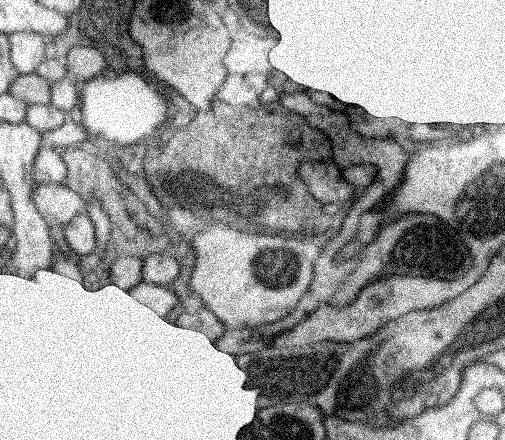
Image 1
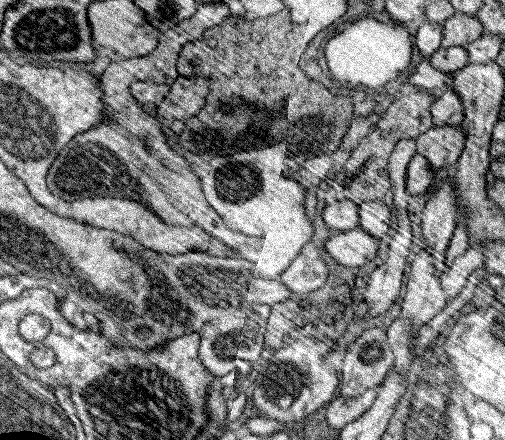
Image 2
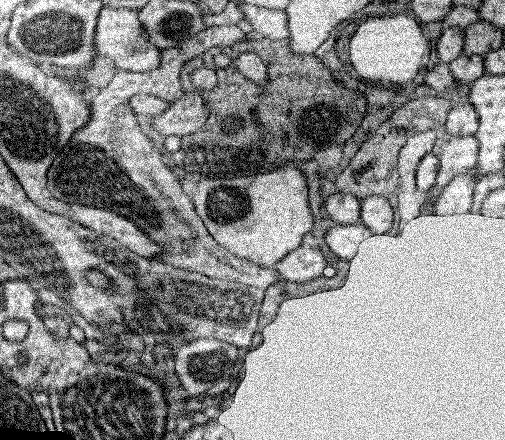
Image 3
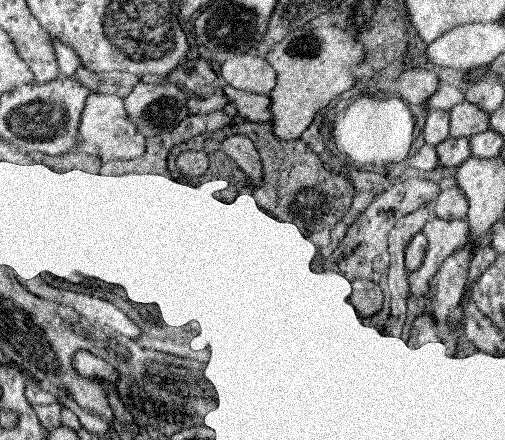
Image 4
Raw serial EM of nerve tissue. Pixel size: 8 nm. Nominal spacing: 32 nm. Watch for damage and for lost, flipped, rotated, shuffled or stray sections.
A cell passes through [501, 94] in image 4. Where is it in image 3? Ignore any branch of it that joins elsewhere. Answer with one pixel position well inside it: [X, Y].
[499, 7]

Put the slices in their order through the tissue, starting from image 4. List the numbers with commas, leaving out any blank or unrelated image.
4, 3, 2, 1

